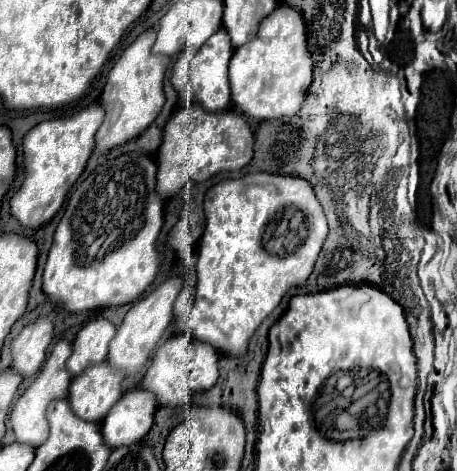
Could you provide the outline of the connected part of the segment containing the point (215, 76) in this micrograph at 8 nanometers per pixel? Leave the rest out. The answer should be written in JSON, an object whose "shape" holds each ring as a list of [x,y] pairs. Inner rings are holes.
{"shape":[[[220,28],[220,30],[218,30],[216,34],[212,34],[212,38],[208,38],[206,44],[204,44],[196,54],[194,54],[194,58],[192,58],[192,62],[190,62],[190,68],[188,68],[188,82],[184,84],[184,88],[182,88],[182,82],[180,82],[180,86],[176,86],[176,88],[180,90],[180,94],[188,94],[188,96],[194,98],[200,106],[204,106],[204,110],[212,110],[212,112],[216,112],[216,110],[226,110],[226,108],[230,106],[228,62],[230,62],[232,52],[234,52],[234,48],[232,48],[232,44],[230,44],[230,38],[228,38],[226,30]]]}

